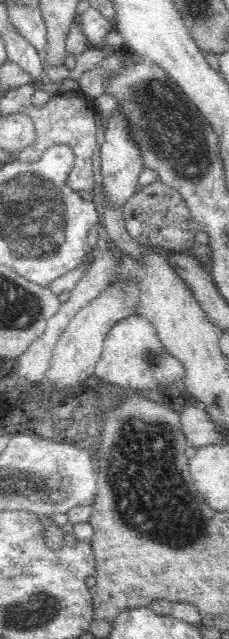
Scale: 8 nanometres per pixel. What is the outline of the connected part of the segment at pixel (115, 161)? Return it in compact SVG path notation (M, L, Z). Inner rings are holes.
M116 106L113 116L107 123L104 142L101 145L103 189L105 189L105 199L109 201L111 207L123 207L124 203L136 193L137 181L140 172L144 169L140 148L129 138L126 122Z

